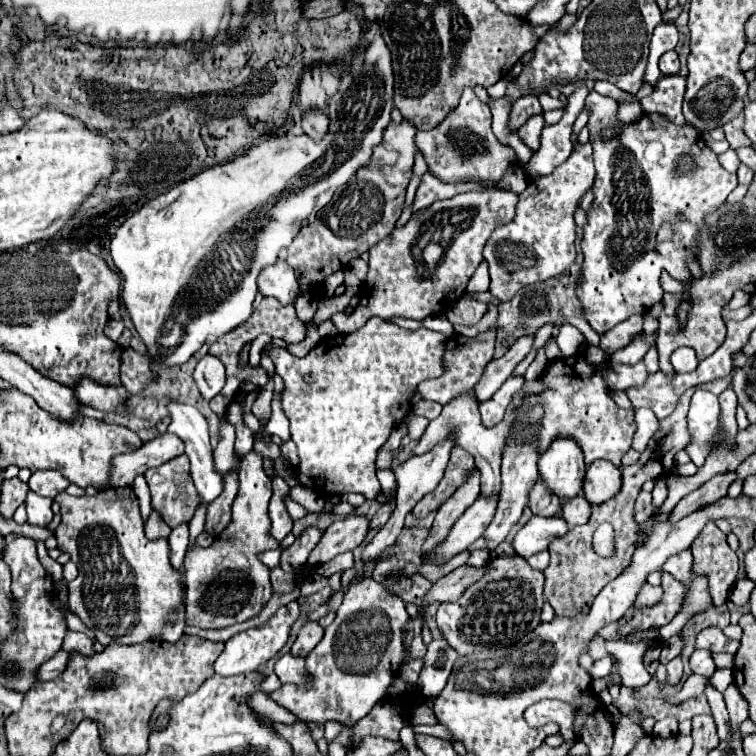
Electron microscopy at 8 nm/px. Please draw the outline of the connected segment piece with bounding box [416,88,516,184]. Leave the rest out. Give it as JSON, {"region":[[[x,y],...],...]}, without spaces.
{"region":[[[464,88],[458,106],[436,128],[416,134],[416,146],[426,158],[428,172],[446,184],[458,184],[462,178],[498,182],[508,168],[516,166],[514,148],[498,142],[492,132],[490,108],[476,98],[472,88]]]}

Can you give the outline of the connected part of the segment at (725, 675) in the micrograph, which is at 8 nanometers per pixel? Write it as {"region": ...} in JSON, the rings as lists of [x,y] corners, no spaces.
{"region":[[[729,668],[717,669],[710,678],[712,685],[722,693],[728,687],[728,685],[733,682],[733,680],[734,670]]]}

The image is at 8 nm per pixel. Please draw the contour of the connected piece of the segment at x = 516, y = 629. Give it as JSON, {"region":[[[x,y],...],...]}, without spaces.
{"region":[[[520,556],[490,560],[490,568],[492,570],[480,582],[470,586],[458,602],[442,602],[438,606],[438,630],[460,656],[468,656],[484,648],[512,646],[540,624],[544,574],[532,570]]]}

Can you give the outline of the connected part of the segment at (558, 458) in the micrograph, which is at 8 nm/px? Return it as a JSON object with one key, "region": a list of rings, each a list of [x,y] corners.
{"region":[[[558,438],[544,456],[538,458],[538,472],[544,486],[566,502],[580,494],[584,482],[582,450],[570,442],[572,438]]]}

